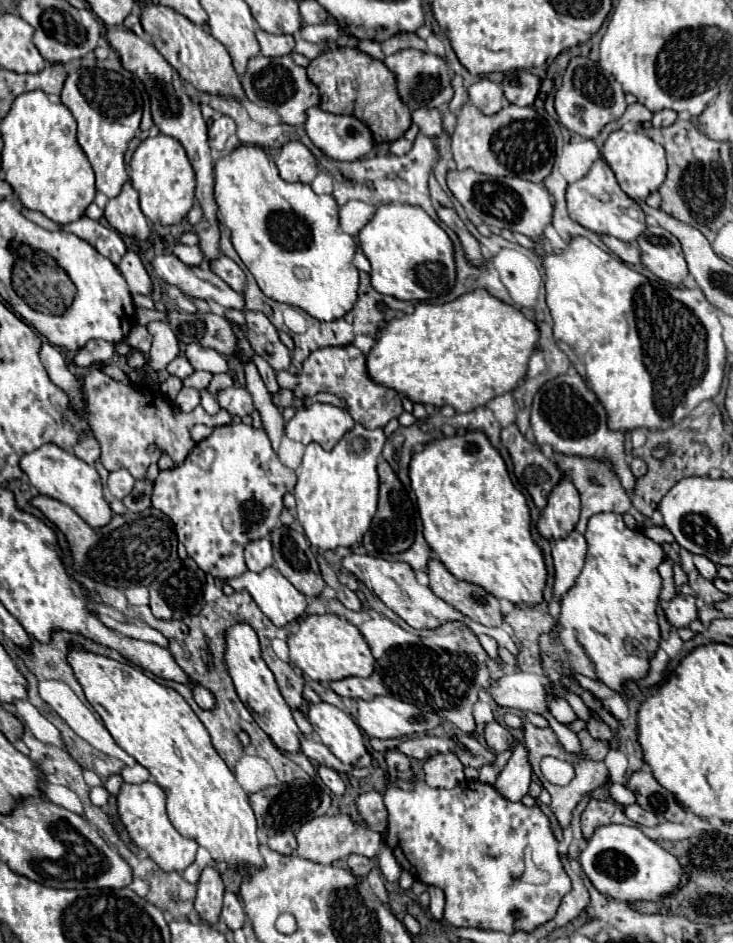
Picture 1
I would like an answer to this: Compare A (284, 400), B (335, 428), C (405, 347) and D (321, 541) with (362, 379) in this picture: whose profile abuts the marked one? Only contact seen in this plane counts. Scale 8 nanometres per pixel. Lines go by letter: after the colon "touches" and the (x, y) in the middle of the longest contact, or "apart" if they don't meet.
A: touches (292, 392)
B: touches (351, 416)
C: touches (378, 381)
D: touches (366, 426)

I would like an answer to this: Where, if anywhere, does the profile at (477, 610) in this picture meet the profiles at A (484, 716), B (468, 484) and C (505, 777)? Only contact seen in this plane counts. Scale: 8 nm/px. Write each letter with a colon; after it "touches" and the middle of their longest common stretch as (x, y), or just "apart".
A: apart
B: touches (465, 580)
C: apart

